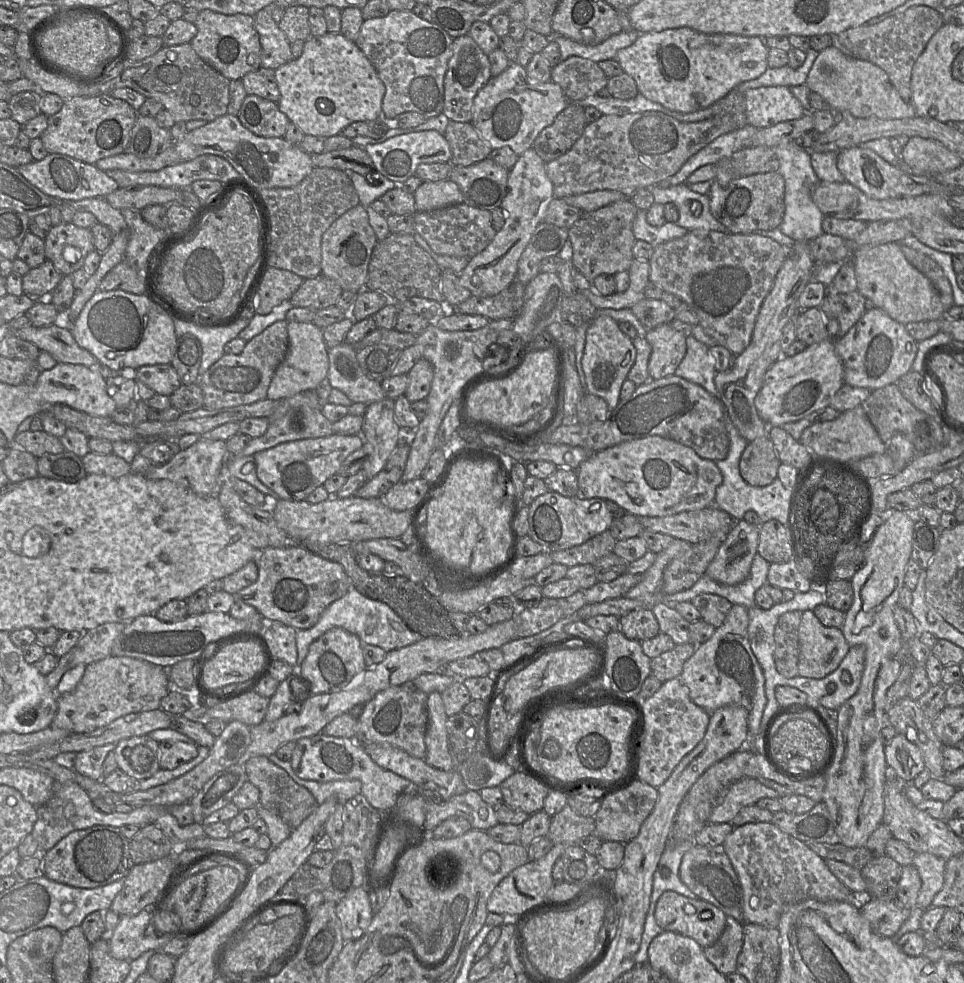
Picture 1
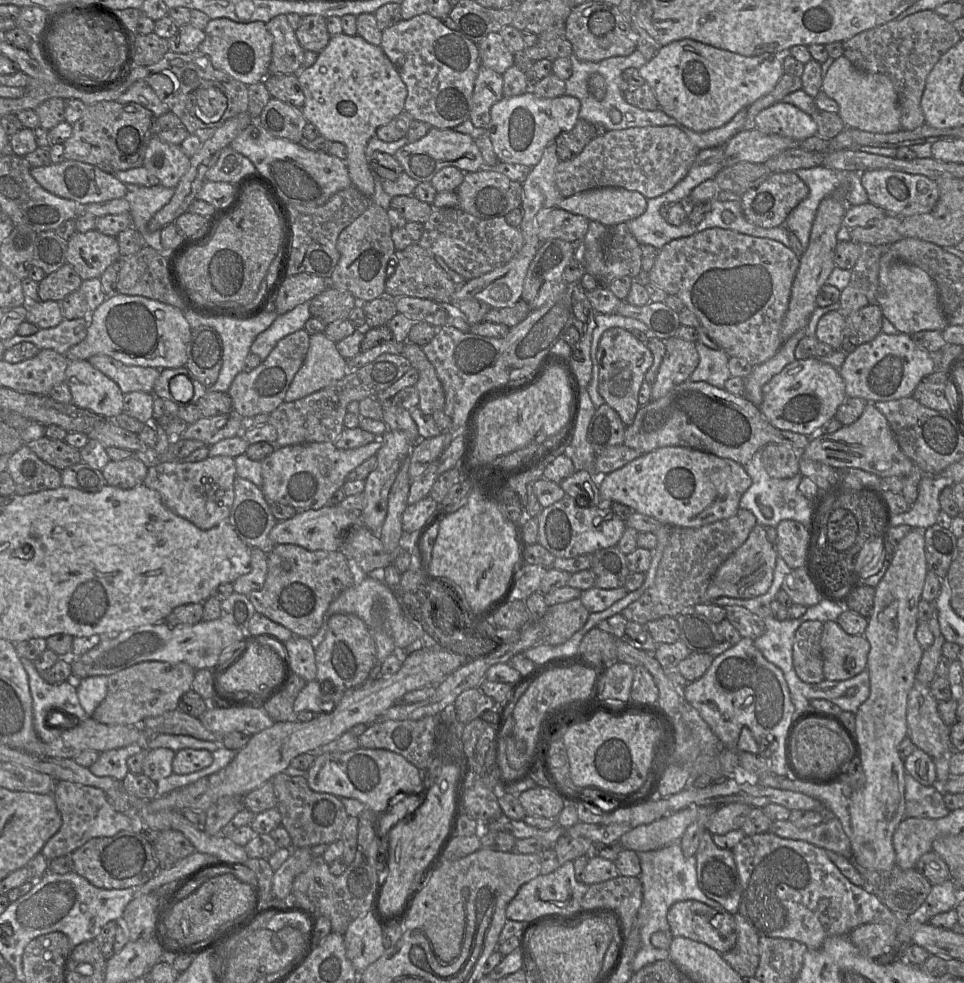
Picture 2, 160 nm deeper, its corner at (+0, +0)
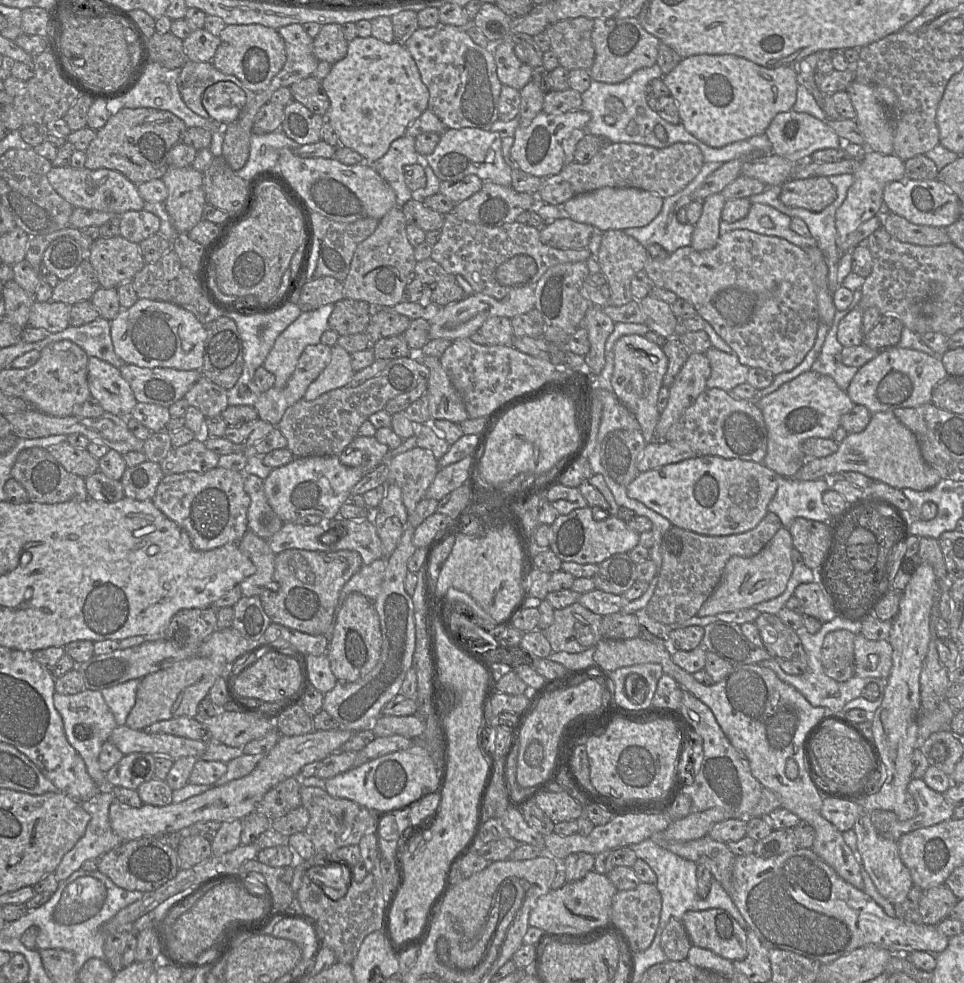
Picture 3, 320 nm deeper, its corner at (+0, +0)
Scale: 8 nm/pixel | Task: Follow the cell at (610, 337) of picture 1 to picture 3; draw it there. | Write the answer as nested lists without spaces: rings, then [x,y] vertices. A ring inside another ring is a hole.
[[[634,334],[619,338],[614,345],[613,352],[612,391],[636,417],[645,441],[647,443],[658,442],[658,439],[655,439],[655,428],[660,416],[657,401],[659,391],[664,386],[663,378],[668,368],[668,359],[662,347],[650,342],[644,336]]]

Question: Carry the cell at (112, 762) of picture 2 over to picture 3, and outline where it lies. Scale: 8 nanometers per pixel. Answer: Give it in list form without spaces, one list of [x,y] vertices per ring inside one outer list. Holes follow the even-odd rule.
[[[136,752],[124,755],[105,776],[113,786],[136,790],[143,782],[153,779],[154,773],[154,755]]]

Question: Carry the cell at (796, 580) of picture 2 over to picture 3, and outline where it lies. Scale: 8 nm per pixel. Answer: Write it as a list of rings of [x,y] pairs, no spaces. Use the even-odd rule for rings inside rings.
[[[802,583],[794,590],[803,614],[817,618],[821,623],[838,616],[838,606],[833,594],[821,583]]]

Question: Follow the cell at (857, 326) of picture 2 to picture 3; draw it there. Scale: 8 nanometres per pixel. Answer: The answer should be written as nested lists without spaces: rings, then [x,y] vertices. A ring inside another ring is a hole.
[[[881,314],[875,326],[864,334],[862,344],[875,350],[897,346],[904,327],[898,316]]]

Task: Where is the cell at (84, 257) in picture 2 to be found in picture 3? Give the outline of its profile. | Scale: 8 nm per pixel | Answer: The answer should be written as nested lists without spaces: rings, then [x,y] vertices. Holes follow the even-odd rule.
[[[120,235],[95,239],[86,258],[103,288],[116,289],[124,282],[131,282],[146,264],[139,245]]]

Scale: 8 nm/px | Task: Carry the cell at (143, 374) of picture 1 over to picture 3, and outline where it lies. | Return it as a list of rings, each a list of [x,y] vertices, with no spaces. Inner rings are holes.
[[[204,376],[187,391],[184,399],[190,406],[199,409],[205,417],[221,416],[229,405],[227,390]]]

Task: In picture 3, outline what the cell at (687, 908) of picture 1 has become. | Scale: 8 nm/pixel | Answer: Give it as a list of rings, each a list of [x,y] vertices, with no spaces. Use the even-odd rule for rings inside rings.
[[[713,908],[686,912],[681,922],[692,945],[708,949],[730,961],[743,960],[747,956],[747,936],[739,923],[725,910]]]

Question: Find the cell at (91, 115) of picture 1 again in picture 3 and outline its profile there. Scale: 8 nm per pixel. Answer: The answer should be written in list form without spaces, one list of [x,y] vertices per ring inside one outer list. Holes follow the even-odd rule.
[[[121,108],[96,131],[96,137],[85,150],[85,167],[118,171],[136,185],[161,179],[169,168],[169,152],[181,141],[186,129],[186,124],[169,111]]]

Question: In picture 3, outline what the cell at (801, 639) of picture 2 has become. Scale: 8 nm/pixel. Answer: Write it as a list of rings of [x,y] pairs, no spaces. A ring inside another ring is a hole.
[[[847,630],[832,631],[825,636],[821,649],[821,662],[828,677],[842,682],[855,675],[855,636]]]

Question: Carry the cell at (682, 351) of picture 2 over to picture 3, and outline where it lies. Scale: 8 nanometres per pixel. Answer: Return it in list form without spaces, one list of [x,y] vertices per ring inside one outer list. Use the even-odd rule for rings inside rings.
[[[690,353],[681,370],[669,387],[669,398],[665,409],[660,413],[658,423],[655,428],[655,439],[658,442],[665,442],[665,435],[672,425],[674,425],[689,408],[697,397],[707,389],[707,379],[711,373],[709,361],[704,354]]]

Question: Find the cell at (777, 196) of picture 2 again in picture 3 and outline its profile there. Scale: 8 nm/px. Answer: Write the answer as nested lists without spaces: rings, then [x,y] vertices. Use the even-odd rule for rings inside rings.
[[[827,177],[791,179],[779,187],[779,198],[784,205],[812,212],[820,212],[831,205],[836,196]]]

